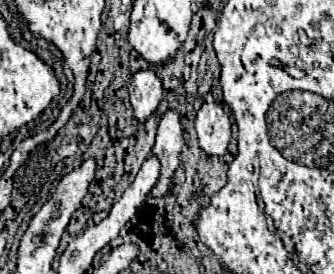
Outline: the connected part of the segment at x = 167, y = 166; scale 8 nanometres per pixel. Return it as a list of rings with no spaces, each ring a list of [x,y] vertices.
[[[168,111],[158,125],[156,143],[152,147],[152,155],[160,161],[160,179],[156,187],[148,193],[148,197],[164,197],[170,193],[174,185],[174,173],[180,165],[180,153],[184,147],[184,135],[180,125],[180,115],[176,111]]]

